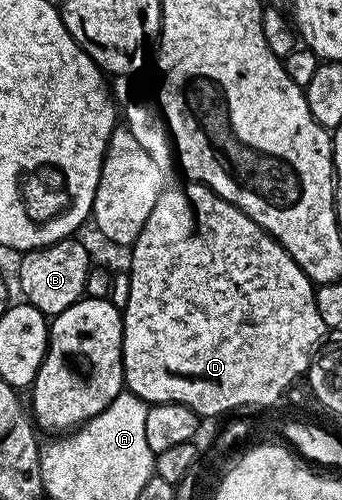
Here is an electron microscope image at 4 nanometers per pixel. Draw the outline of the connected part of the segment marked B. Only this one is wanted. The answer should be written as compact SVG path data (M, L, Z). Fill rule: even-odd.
M80 238L61 239L59 242L50 245L50 247L40 247L34 251L26 251L20 256L20 259L21 264L17 267L17 283L21 286L22 293L25 294L22 295L24 302L35 305L35 309L39 309L45 316L52 317L63 313L63 309L75 305L85 295L91 256Z

